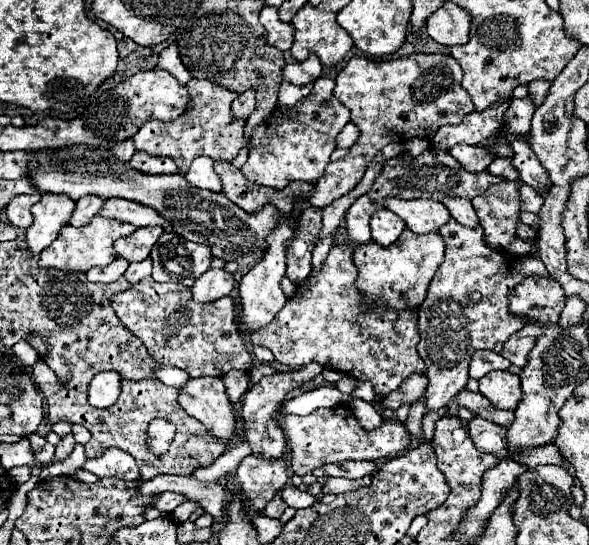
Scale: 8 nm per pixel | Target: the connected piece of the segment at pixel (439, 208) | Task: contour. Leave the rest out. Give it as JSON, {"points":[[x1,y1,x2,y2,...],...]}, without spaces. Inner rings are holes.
{"points":[[387,198,385,208,401,216,407,224,407,228,415,234,427,234,437,232,449,218,449,210,435,200,399,200,399,198]]}

